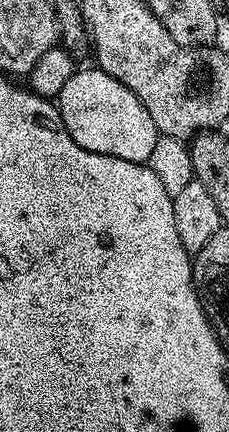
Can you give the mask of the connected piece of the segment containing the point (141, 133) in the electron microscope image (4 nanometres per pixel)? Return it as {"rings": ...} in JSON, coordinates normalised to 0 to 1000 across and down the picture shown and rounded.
{"rings":[[[389,150],[371,164],[367,157],[341,160],[306,188],[288,188],[253,225],[253,245],[306,317],[323,317],[358,345],[432,359],[533,363],[533,373],[642,380],[690,306],[655,262],[638,262],[638,243],[585,225],[537,183],[480,178],[480,169],[415,150]]]}

